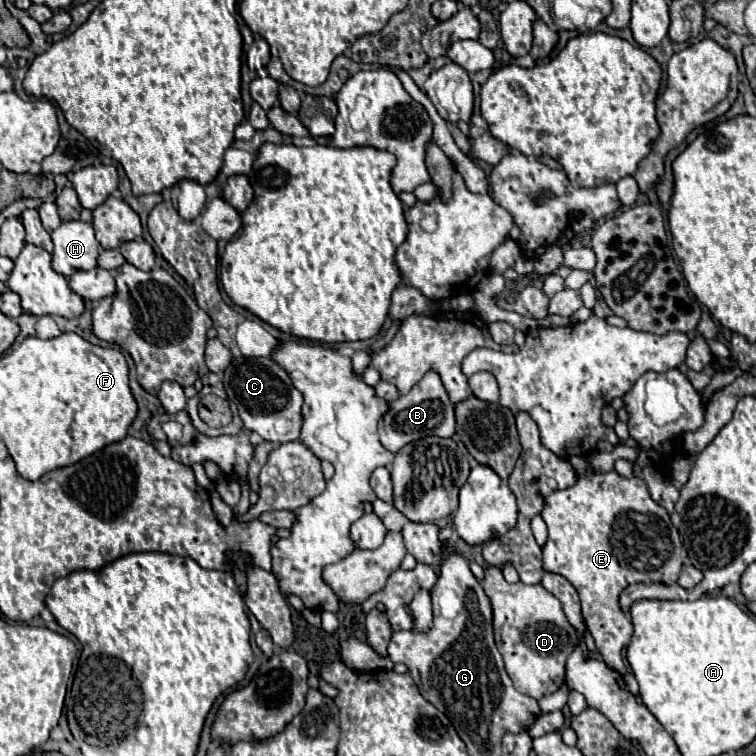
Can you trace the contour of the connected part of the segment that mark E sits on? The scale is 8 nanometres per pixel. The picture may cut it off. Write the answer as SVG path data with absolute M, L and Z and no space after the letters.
M570 456L570 464L578 472L576 482L570 488L552 492L546 498L542 510L542 518L548 526L548 542L542 548L544 568L548 572L564 576L578 590L584 624L592 632L598 652L612 670L624 674L626 666L622 660L622 652L628 648L634 628L630 614L626 614L620 608L620 592L630 584L656 584L656 582L666 586L676 584L682 570L680 536L672 526L668 512L650 498L648 486L642 478L638 476L624 478L616 470L594 472L588 468L582 456Z

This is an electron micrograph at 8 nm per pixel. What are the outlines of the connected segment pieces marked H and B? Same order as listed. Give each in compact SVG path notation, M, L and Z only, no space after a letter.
M62 222L52 232L52 268L64 276L97 267L98 240L88 222Z
M428 372L408 394L390 404L390 410L378 422L378 436L386 450L398 452L402 446L420 440L420 436L448 438L454 434L454 424L454 404L448 400L440 376L436 372Z

